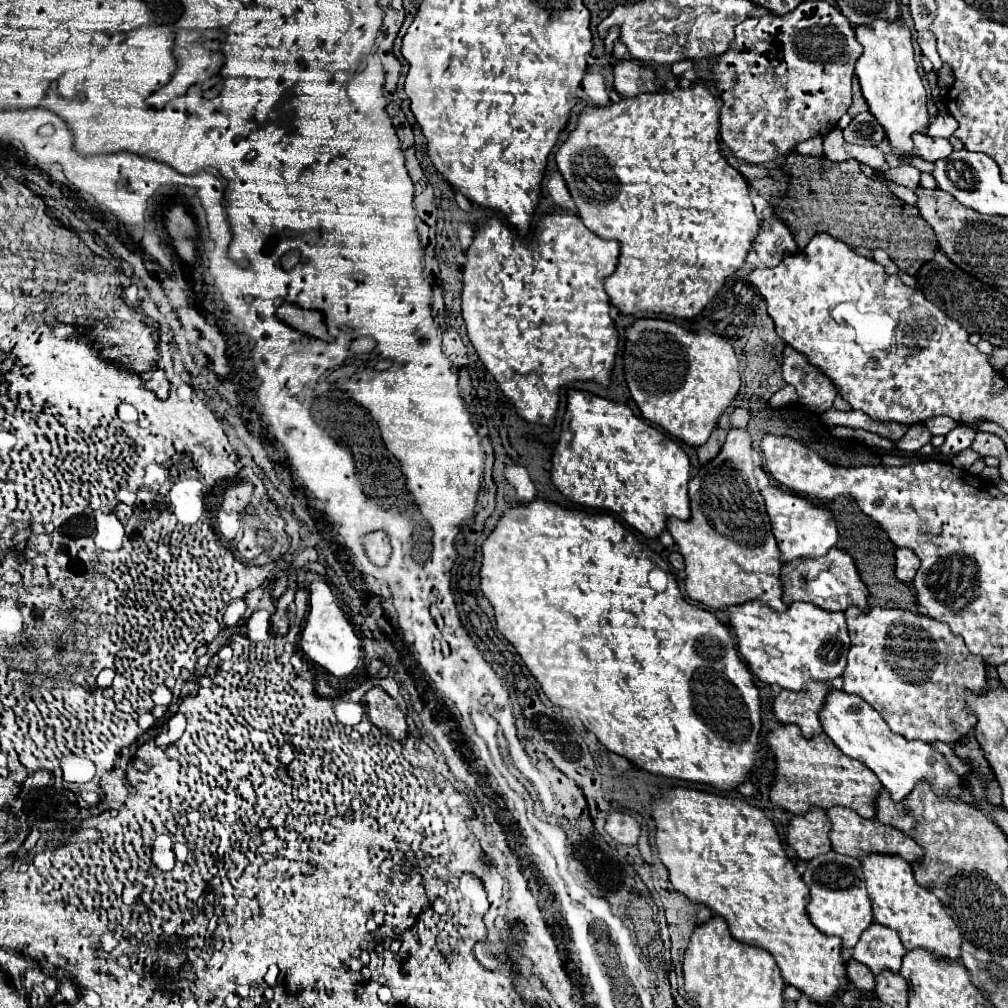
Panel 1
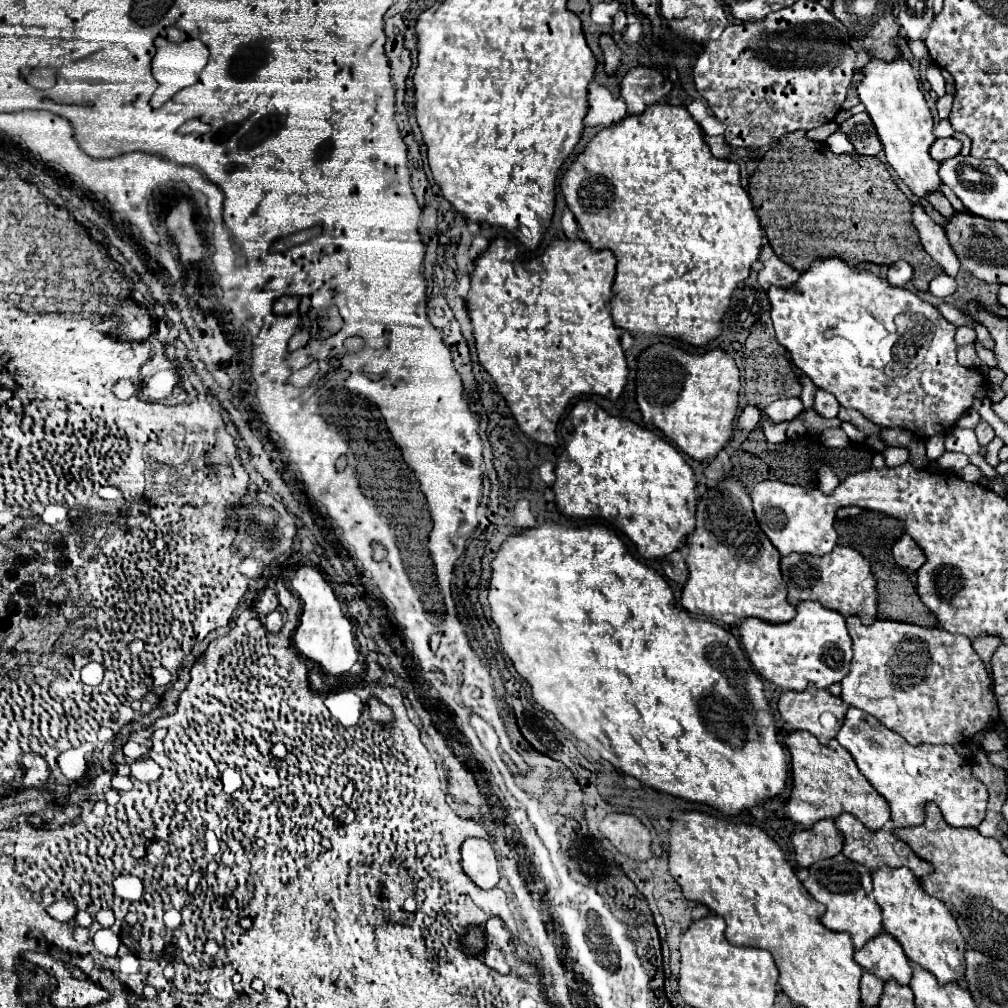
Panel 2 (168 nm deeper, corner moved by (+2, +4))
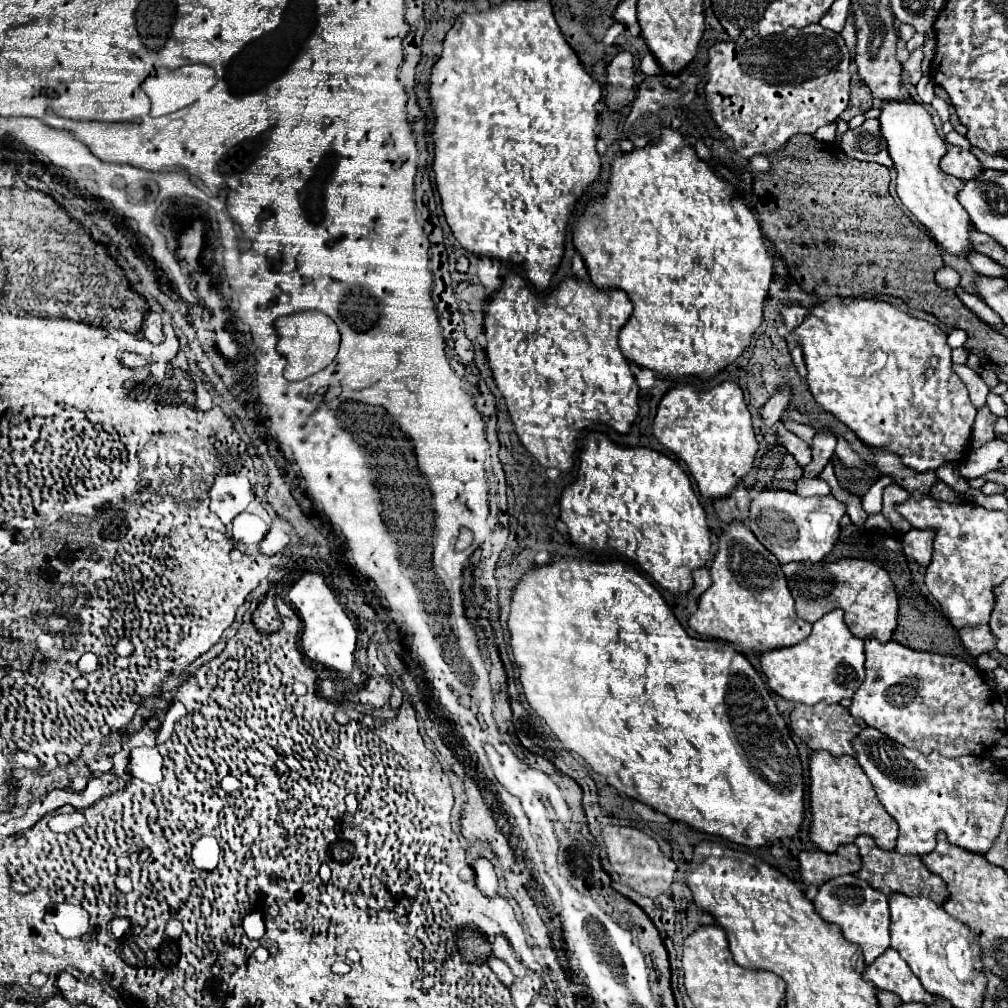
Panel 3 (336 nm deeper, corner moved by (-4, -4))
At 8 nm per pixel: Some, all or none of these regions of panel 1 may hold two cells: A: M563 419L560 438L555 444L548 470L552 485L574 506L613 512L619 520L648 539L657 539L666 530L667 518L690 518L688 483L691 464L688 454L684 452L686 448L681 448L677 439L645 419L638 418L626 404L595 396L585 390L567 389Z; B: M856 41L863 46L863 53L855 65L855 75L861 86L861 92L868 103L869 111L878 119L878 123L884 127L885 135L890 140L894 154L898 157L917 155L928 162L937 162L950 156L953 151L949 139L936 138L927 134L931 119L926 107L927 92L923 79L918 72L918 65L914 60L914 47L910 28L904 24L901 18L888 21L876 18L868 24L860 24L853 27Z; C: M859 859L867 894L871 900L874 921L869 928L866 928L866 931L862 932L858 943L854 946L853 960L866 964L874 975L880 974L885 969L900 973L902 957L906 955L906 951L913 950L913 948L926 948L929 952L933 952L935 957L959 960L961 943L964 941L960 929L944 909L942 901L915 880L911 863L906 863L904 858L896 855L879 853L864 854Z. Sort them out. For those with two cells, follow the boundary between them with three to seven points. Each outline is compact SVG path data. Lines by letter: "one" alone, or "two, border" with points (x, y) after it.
A: one
B: two, border (926, 133), (924, 131), (917, 131), (911, 137), (912, 149), (915, 154)
C: two, border (874, 921), (891, 927), (907, 950)

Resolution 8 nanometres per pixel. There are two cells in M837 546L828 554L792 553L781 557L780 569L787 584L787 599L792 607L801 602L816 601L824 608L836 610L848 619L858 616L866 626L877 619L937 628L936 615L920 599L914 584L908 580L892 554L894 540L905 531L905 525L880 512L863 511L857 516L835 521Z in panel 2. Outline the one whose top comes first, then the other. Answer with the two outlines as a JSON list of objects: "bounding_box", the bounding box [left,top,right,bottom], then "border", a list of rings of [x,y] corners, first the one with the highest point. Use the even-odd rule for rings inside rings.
[{"bounding_box":[835,511,939,628],"border":[[[863,511],[857,516],[836,520],[835,529],[837,545],[857,550],[871,562],[872,574],[877,582],[877,596],[879,596],[877,619],[914,624],[923,628],[937,628],[939,622],[936,615],[925,606],[914,584],[904,574],[905,569],[902,570],[893,558],[894,540],[905,531],[905,525],[902,522],[880,512]]]},{"bounding_box":[780,545,877,626],"border":[[[837,545],[823,556],[792,553],[781,557],[780,569],[792,607],[801,602],[816,601],[824,608],[836,610],[845,619],[858,616],[866,626],[871,626],[877,620],[877,582],[872,574],[871,562],[857,550]]]}]

